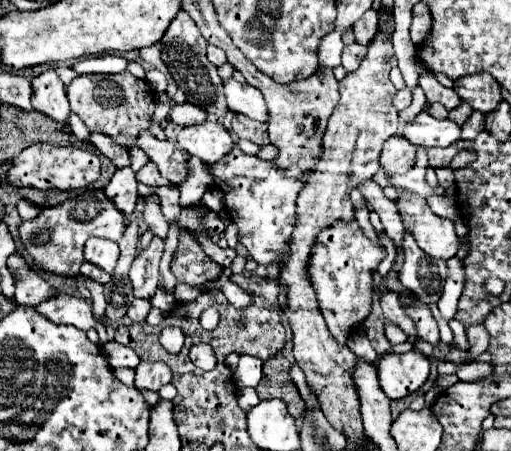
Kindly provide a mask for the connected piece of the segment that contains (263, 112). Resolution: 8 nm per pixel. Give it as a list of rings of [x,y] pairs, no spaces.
[[[228,79],[224,81],[224,91],[230,111],[242,113],[260,123],[268,123],[268,107],[262,93],[256,87],[240,85],[238,81]]]

